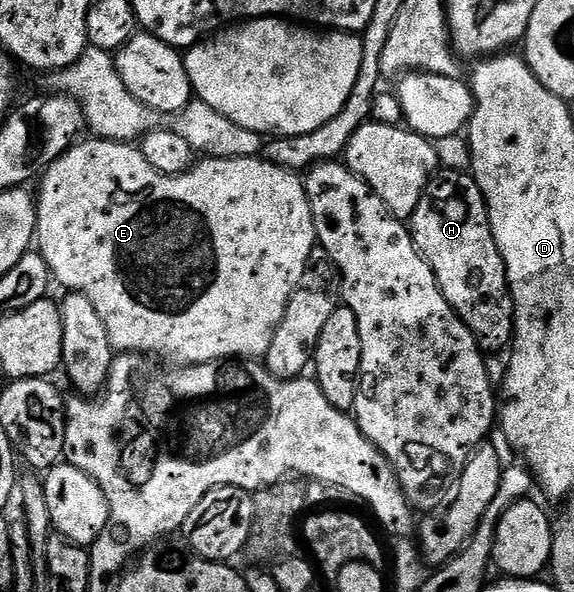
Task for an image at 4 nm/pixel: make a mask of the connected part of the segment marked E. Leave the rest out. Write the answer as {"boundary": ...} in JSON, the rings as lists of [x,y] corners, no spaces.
{"boundary":[[[89,137],[86,143],[77,141],[70,146],[69,150],[63,152],[55,162],[46,167],[40,176],[41,192],[36,192],[35,202],[37,205],[37,233],[35,236],[36,250],[43,256],[49,266],[50,276],[54,280],[57,279],[66,288],[69,293],[76,293],[88,299],[89,303],[95,309],[95,313],[99,313],[99,317],[103,317],[103,325],[107,329],[107,337],[109,344],[112,345],[114,352],[117,353],[150,353],[149,351],[166,351],[169,355],[178,355],[182,364],[191,363],[208,363],[210,361],[224,361],[230,357],[261,357],[269,349],[269,340],[277,326],[283,321],[287,305],[291,301],[291,297],[302,286],[301,278],[305,275],[305,270],[309,267],[309,258],[313,255],[313,247],[318,246],[317,234],[315,233],[315,221],[311,213],[311,205],[309,198],[305,192],[305,180],[296,171],[289,171],[286,167],[280,167],[269,162],[264,157],[254,157],[252,159],[210,159],[202,158],[200,161],[194,162],[189,170],[184,171],[182,175],[164,175],[155,169],[151,169],[151,165],[143,157],[143,153],[132,142],[116,143],[114,139],[99,139]]]}

